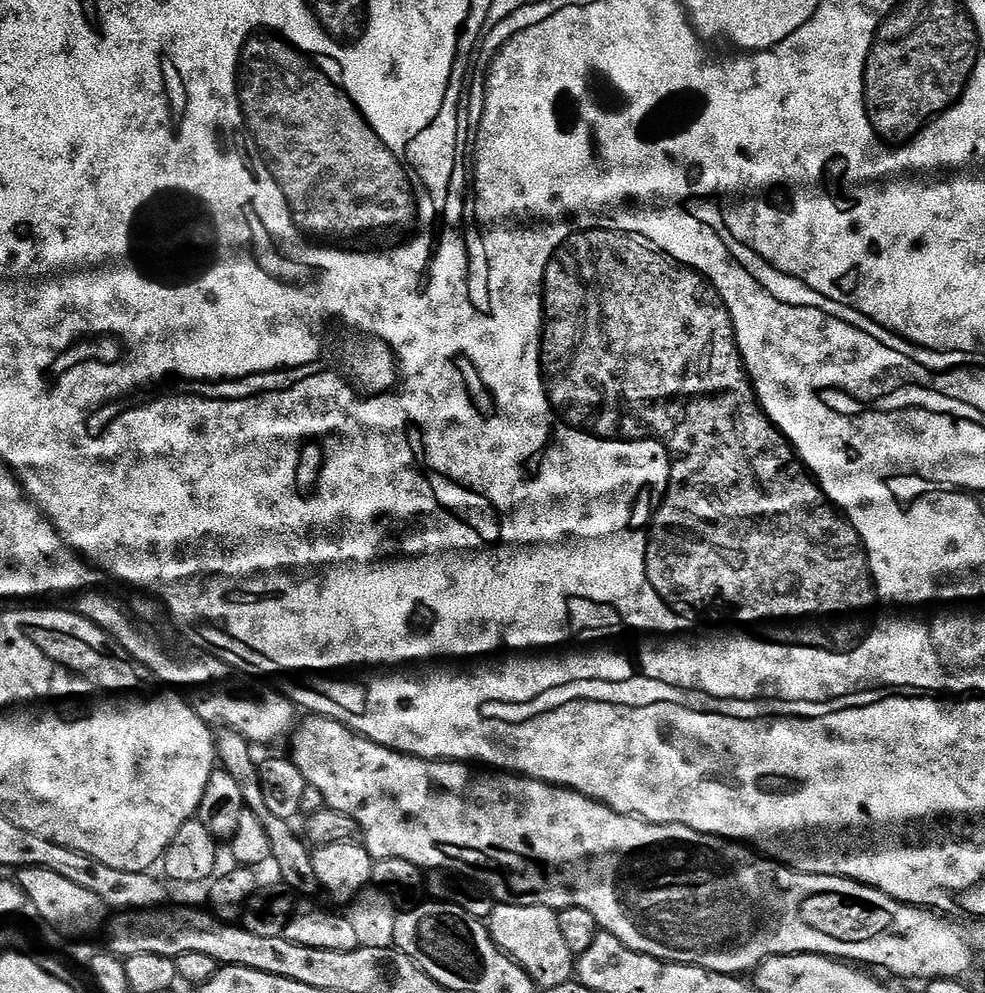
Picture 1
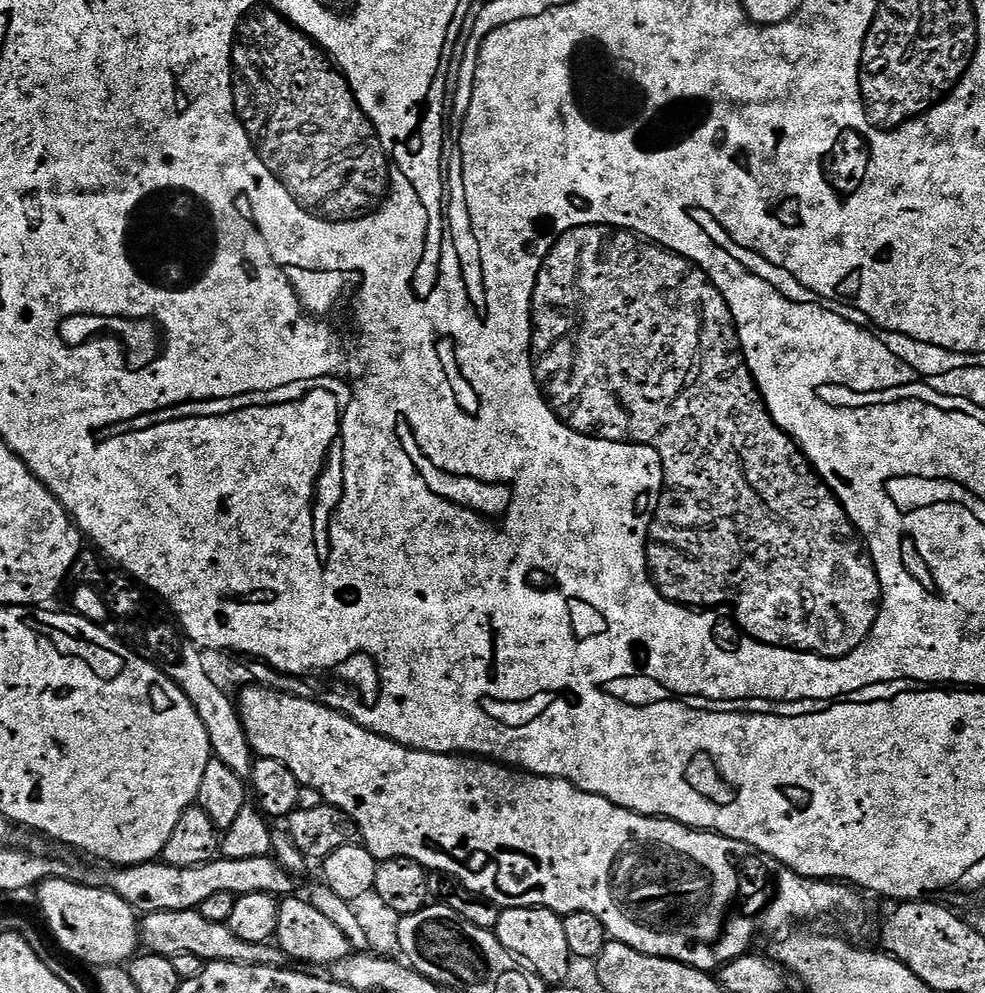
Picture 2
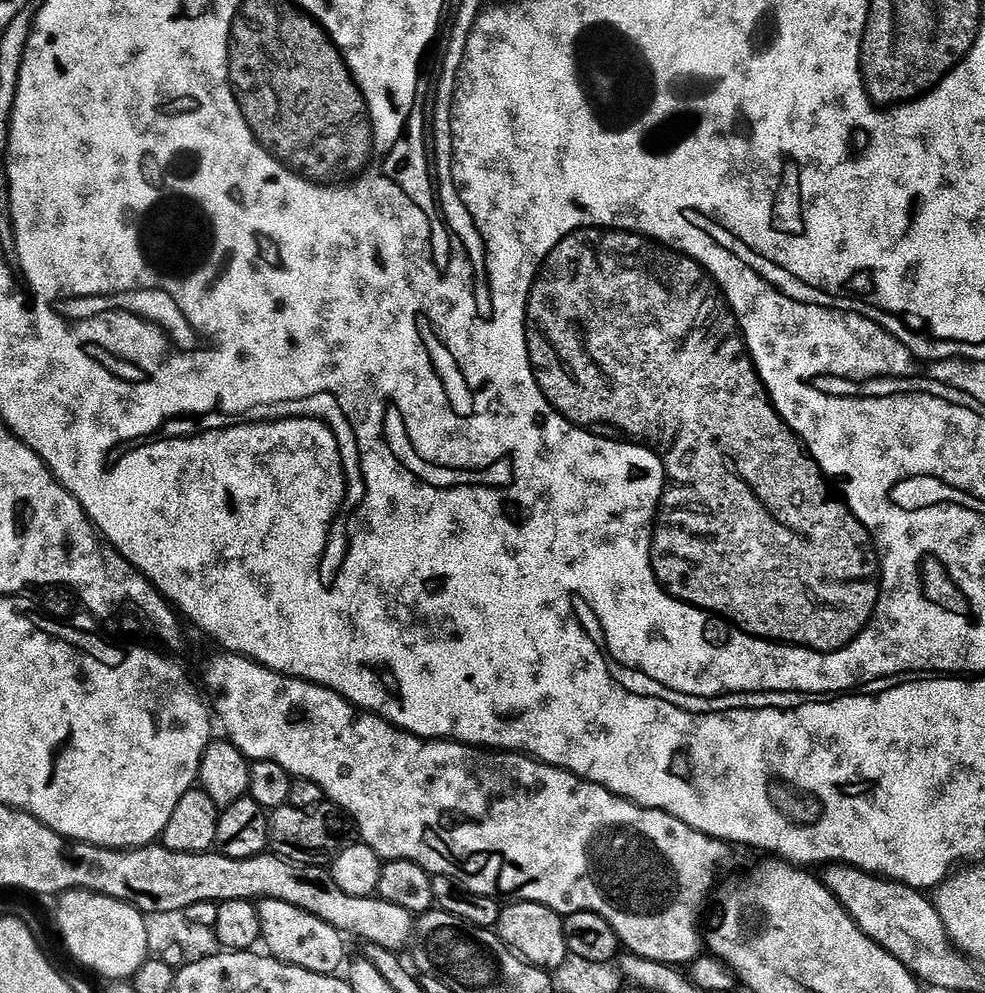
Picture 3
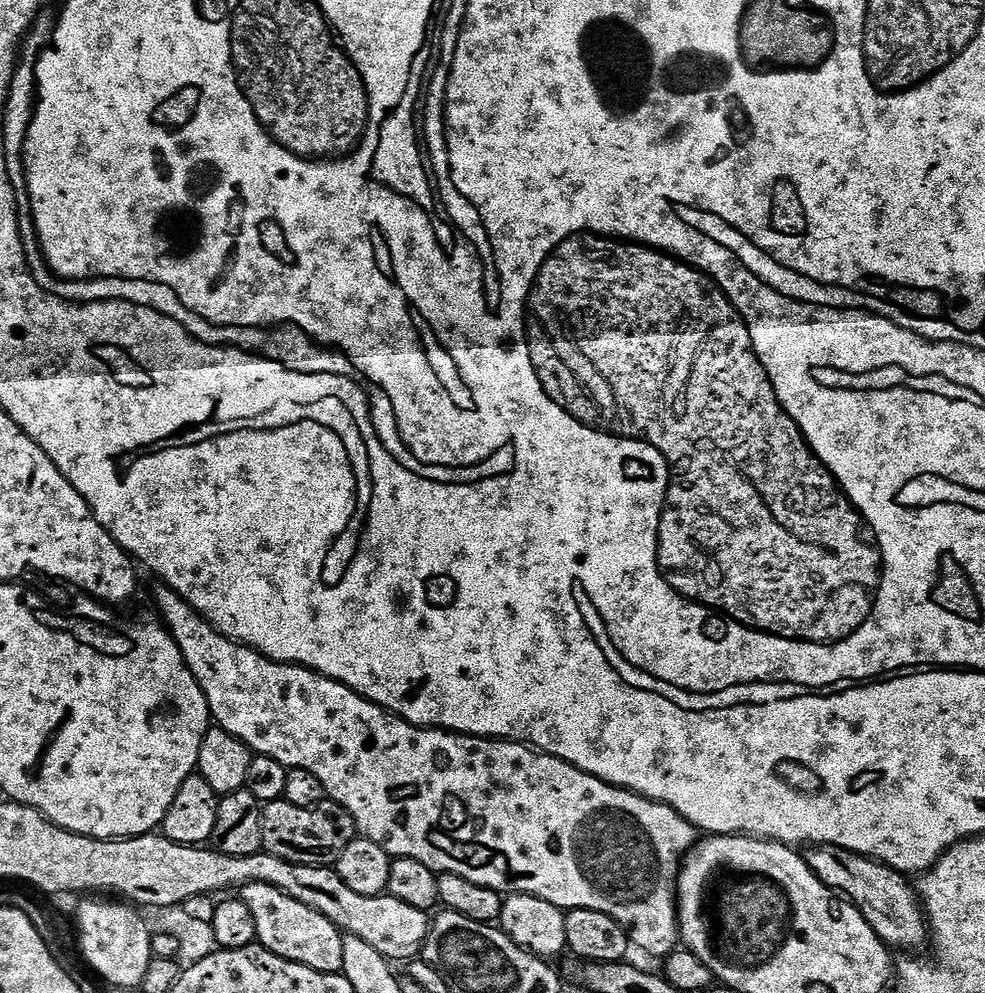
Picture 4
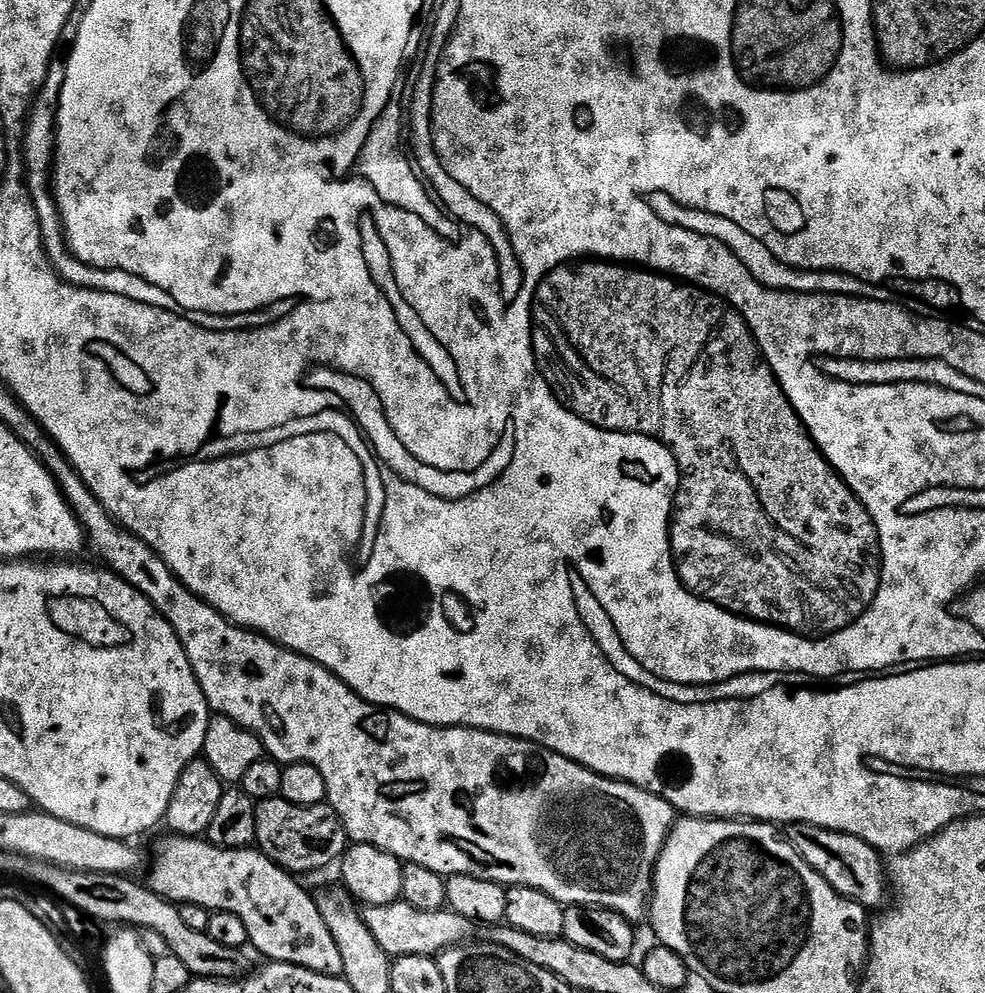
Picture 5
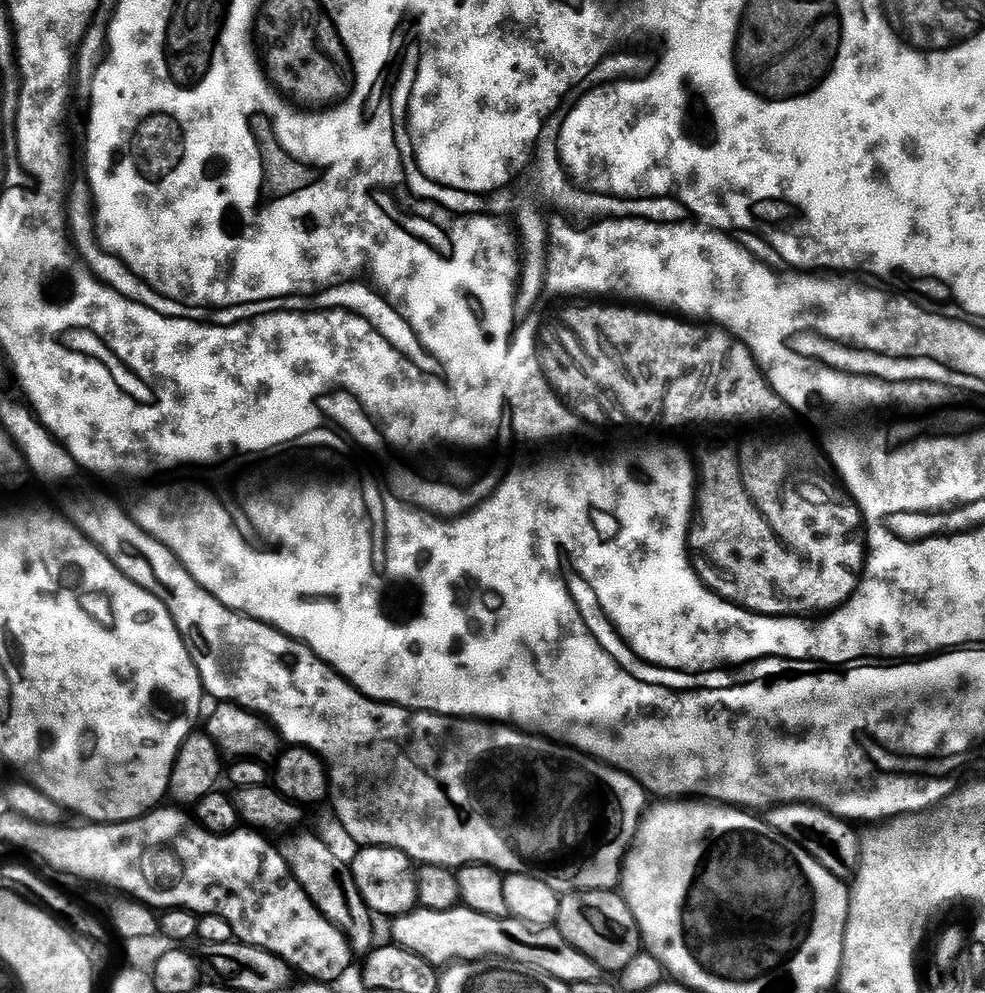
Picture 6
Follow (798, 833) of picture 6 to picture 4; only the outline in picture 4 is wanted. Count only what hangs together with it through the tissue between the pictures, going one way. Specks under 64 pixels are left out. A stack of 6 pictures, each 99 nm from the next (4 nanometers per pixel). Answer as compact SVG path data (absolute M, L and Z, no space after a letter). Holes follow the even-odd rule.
M818 844L806 852L812 873L833 893L839 894L847 903L854 905L866 918L868 925L878 934L878 938L889 949L920 948L930 940L930 929L926 913L917 889L908 885L909 877L902 872L894 872L878 860L859 856L857 852L842 850L838 846Z

